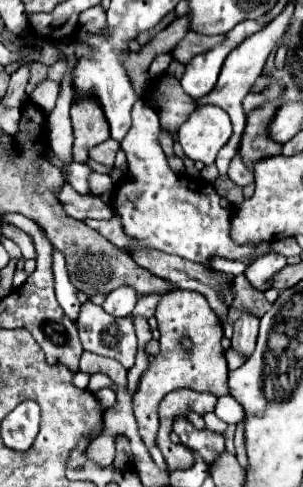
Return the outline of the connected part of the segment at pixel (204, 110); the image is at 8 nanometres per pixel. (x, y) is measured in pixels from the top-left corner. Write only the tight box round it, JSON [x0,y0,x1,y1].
[177,105,231,165]

